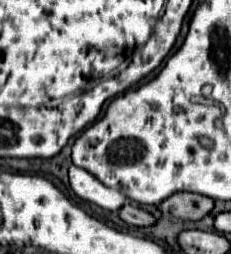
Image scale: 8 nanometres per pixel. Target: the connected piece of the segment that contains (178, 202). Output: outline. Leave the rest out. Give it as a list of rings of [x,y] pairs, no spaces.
[[[184,191],[160,203],[160,211],[166,211],[182,221],[198,221],[206,217],[212,211],[212,207],[214,207],[214,201],[210,197],[204,197],[198,193],[184,193]]]

